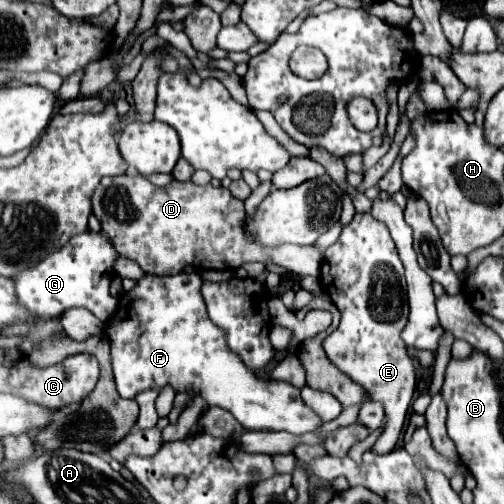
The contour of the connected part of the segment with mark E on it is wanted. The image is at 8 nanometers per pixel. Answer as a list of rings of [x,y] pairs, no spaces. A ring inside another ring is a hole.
[[[356,212],[352,222],[342,228],[340,238],[324,250],[320,268],[320,286],[342,314],[338,328],[324,340],[328,358],[354,382],[362,384],[370,400],[380,400],[386,410],[382,434],[372,446],[376,454],[388,454],[396,448],[404,418],[416,390],[414,360],[406,354],[400,338],[408,322],[408,298],[404,266],[392,244],[388,228],[368,212]]]

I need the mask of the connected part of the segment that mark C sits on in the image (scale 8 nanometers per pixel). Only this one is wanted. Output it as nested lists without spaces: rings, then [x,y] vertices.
[[[74,354],[74,356],[64,358],[58,364],[50,364],[42,368],[36,364],[26,364],[24,368],[8,372],[6,378],[18,378],[18,380],[4,382],[4,390],[32,404],[40,404],[42,408],[48,408],[50,412],[58,412],[72,402],[82,402],[84,396],[88,396],[94,390],[98,382],[98,374],[100,374],[98,360],[92,354]]]

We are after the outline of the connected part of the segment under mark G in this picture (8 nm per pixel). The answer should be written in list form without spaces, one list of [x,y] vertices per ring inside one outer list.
[[[86,232],[74,236],[64,248],[56,250],[34,268],[14,276],[16,294],[22,306],[42,318],[54,318],[68,308],[80,306],[90,310],[98,320],[108,322],[118,306],[118,298],[110,294],[110,282],[114,278],[116,250],[102,232]]]

